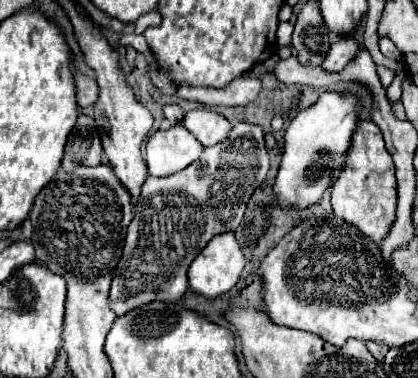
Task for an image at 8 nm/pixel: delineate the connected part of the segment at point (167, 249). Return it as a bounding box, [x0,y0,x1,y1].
[109,123,269,317]

